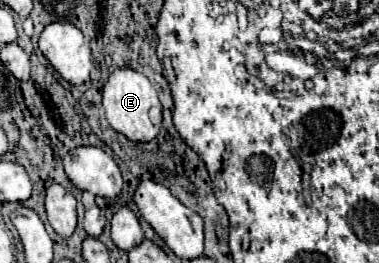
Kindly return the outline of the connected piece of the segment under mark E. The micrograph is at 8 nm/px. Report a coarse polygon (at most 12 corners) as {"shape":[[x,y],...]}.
{"shape":[[116,69],[106,81],[110,127],[152,141],[162,105],[142,73]]}

